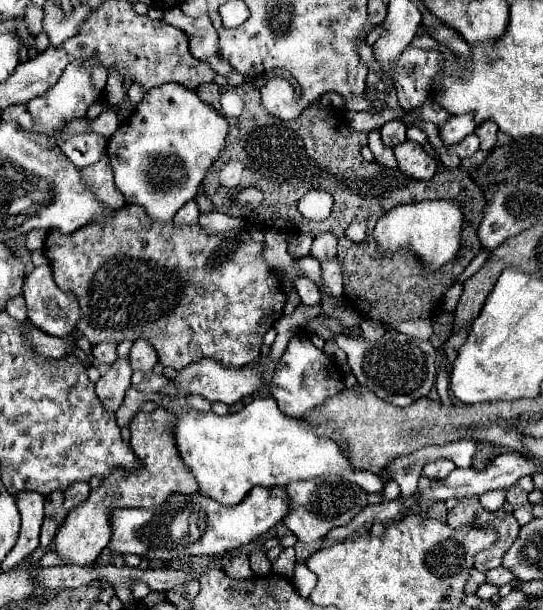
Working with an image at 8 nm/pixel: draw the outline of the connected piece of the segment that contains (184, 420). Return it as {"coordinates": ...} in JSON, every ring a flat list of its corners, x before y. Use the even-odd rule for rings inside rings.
{"coordinates":[[257,397,249,405,245,405,239,413,229,413,229,415,215,415,213,411,203,413,189,409,187,413,173,411,175,423,173,423,173,439,177,443,177,451,185,463,185,467,191,471,193,479,199,485,199,493,215,499,223,505,235,505,245,499,245,495,261,485,261,487,283,487,289,481,295,479,313,479,321,475,339,475,345,481,357,483,361,489,367,493,381,493,385,487,385,481,379,475,373,475,369,471,355,471,349,461,343,457,341,449,329,441,329,439,319,439,317,433,309,427,305,427,301,421,287,417,285,413,279,411,277,403,273,397]]}

